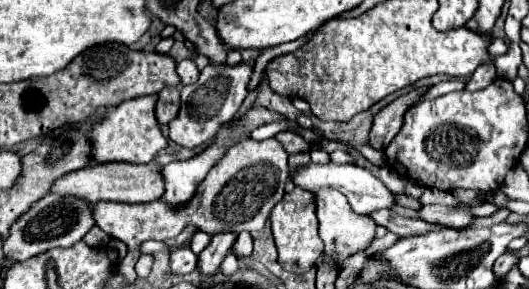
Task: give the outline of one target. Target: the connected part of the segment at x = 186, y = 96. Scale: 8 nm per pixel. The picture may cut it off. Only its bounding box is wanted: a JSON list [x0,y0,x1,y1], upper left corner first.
[168,63,254,149]

